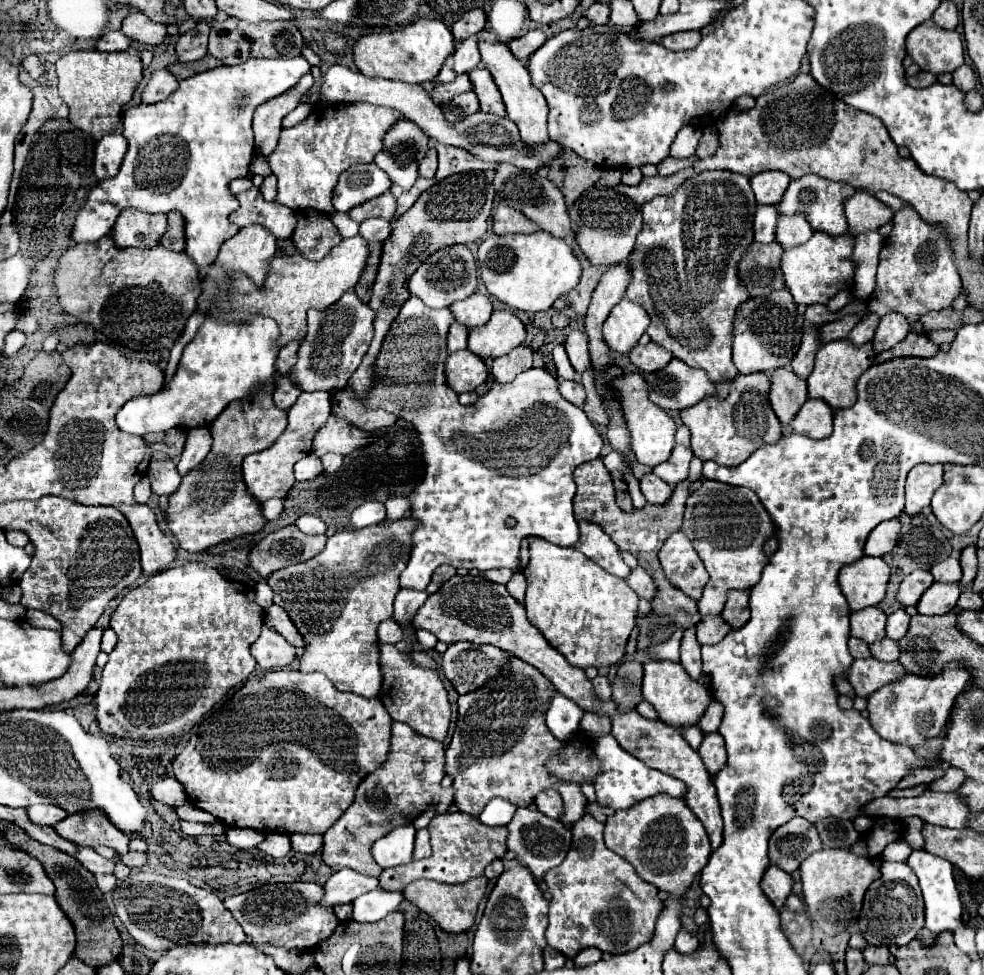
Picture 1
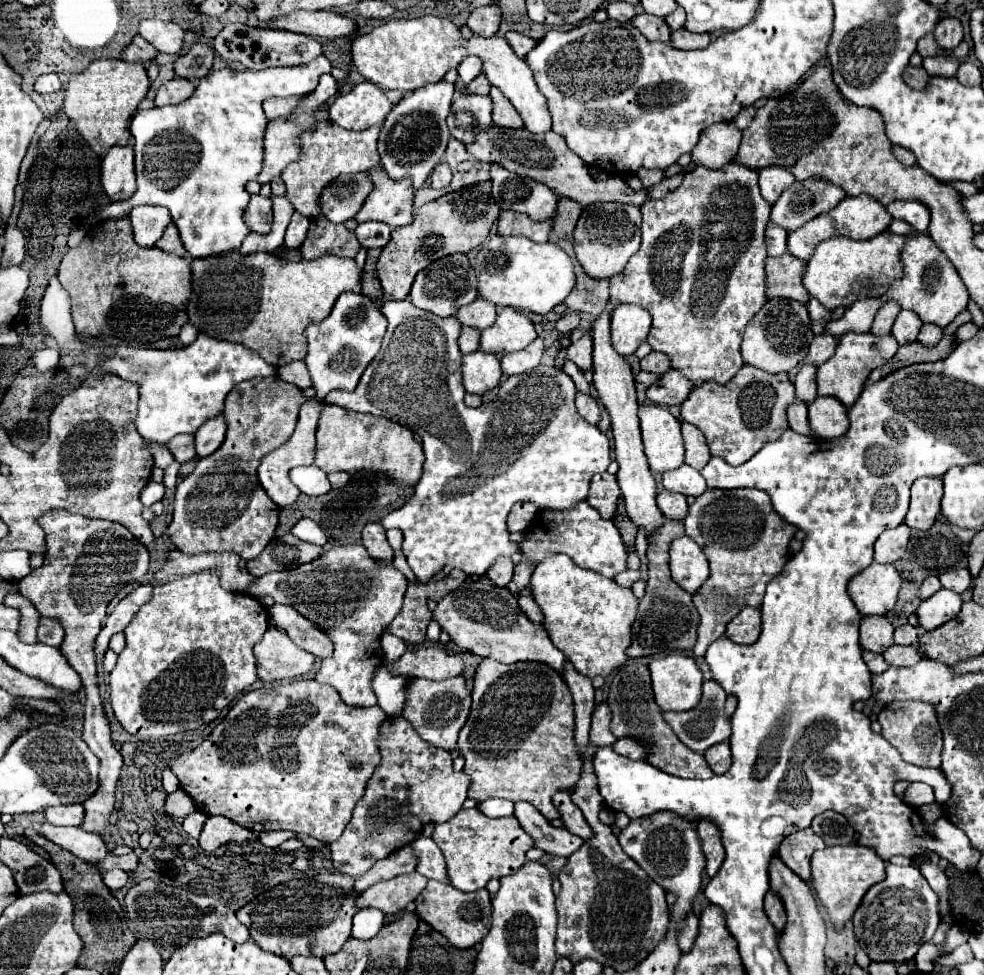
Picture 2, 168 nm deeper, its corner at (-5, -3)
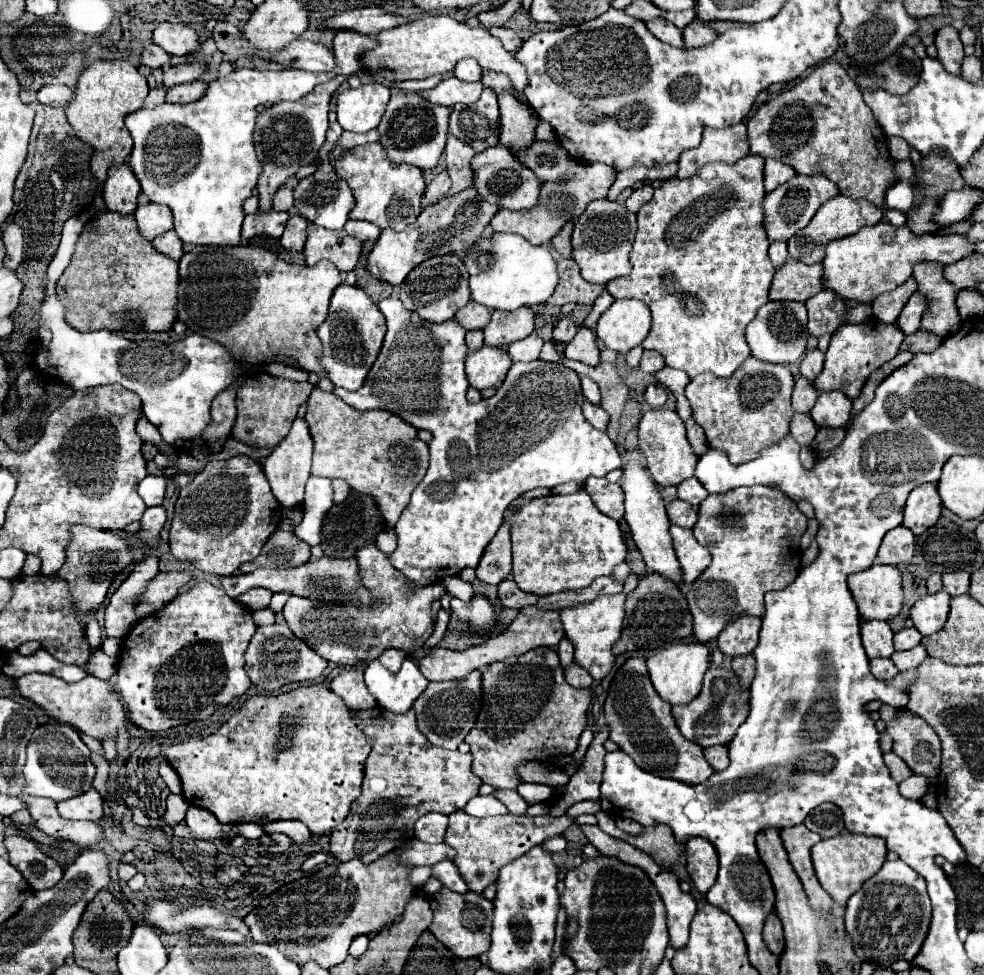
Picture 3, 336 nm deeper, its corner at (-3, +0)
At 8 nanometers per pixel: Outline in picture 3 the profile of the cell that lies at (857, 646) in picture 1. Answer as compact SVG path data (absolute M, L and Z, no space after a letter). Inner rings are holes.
M873 658L871 660L871 672L877 680L893 680L897 676L897 668L889 658Z

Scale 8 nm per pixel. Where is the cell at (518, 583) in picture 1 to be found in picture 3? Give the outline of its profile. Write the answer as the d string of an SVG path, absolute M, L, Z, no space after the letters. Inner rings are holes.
M525 606L519 610L519 616L511 622L511 626L503 634L489 636L487 642L463 651L453 651L437 646L429 650L429 654L423 660L419 660L419 670L429 681L461 680L473 670L487 668L489 664L501 662L511 656L521 656L533 648L539 648L539 646L555 648L563 636L565 636L565 630L561 624L559 610L539 610L537 606Z

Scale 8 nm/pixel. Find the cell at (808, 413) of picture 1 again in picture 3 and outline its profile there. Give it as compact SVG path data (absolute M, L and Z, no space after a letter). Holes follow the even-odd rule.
M821 392L817 398L817 404L811 410L811 418L817 426L829 426L829 428L843 428L849 422L851 414L851 400L839 392Z

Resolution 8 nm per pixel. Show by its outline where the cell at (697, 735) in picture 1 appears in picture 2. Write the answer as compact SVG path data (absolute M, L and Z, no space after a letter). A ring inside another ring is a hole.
M705 681L705 683L703 683L701 703L699 703L695 709L685 711L685 713L667 711L667 713L663 713L663 719L671 725L673 733L679 737L681 743L685 743L689 749L693 749L693 751L697 751L697 753L705 753L711 745L723 743L723 741L727 741L729 735L731 735L729 717L723 713L725 699L727 699L727 695L725 695L723 687L719 687L719 683L715 683L715 681ZM699 713L701 713L701 725L699 725Z

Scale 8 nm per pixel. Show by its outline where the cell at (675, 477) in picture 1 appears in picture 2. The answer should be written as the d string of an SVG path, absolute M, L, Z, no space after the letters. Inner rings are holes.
M683 463L679 469L665 471L661 475L661 483L667 491L693 495L693 497L699 497L707 489L703 475L699 471L695 471L693 467L689 467L687 463Z

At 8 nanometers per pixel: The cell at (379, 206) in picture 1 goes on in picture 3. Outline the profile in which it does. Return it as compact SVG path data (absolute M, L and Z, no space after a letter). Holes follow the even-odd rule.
M379 142L349 150L345 156L341 156L341 160L333 160L333 168L335 174L349 184L355 196L355 206L349 212L351 220L367 220L377 224L381 230L391 226L397 232L417 220L417 214L421 212L421 196L425 192L425 178L421 168L413 164L389 162L385 148L381 148Z

